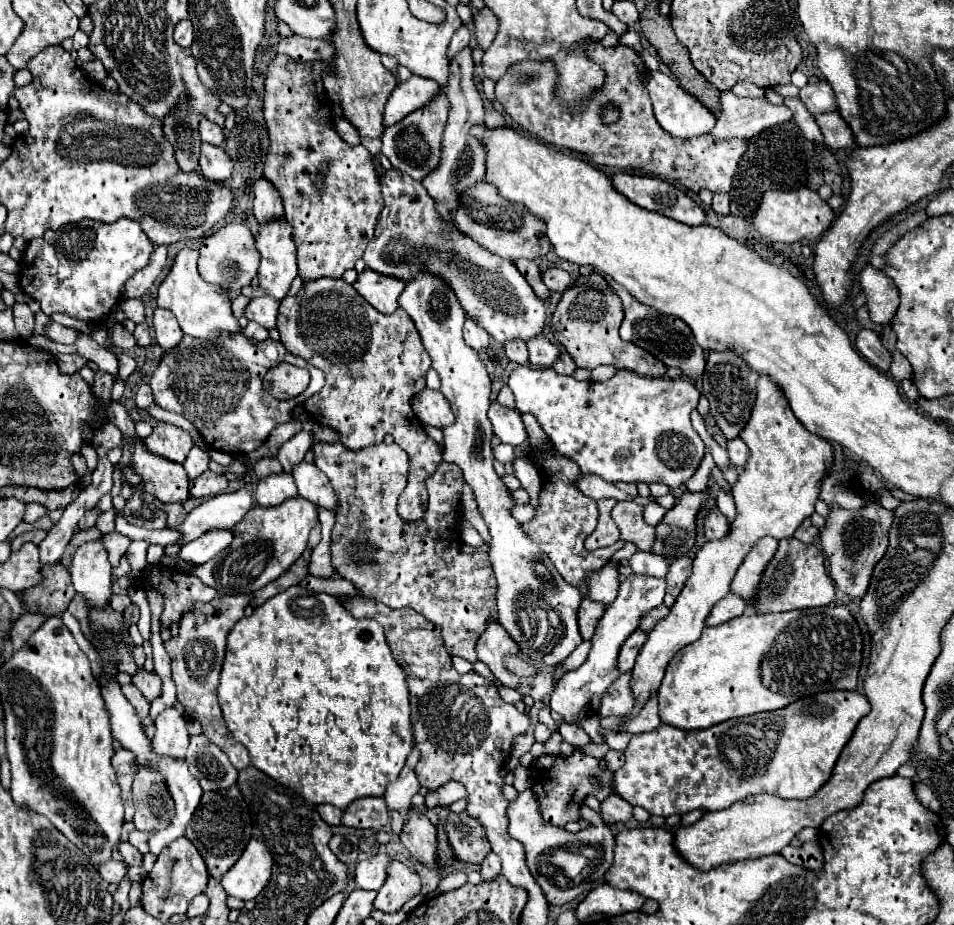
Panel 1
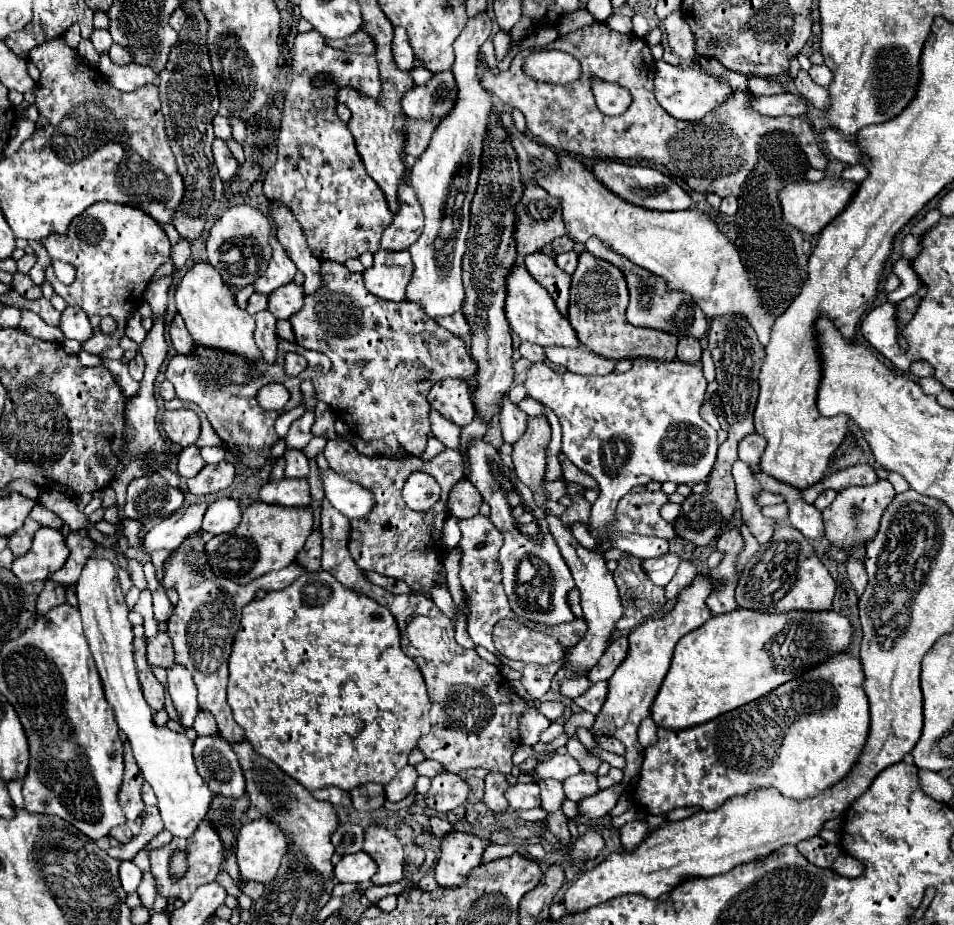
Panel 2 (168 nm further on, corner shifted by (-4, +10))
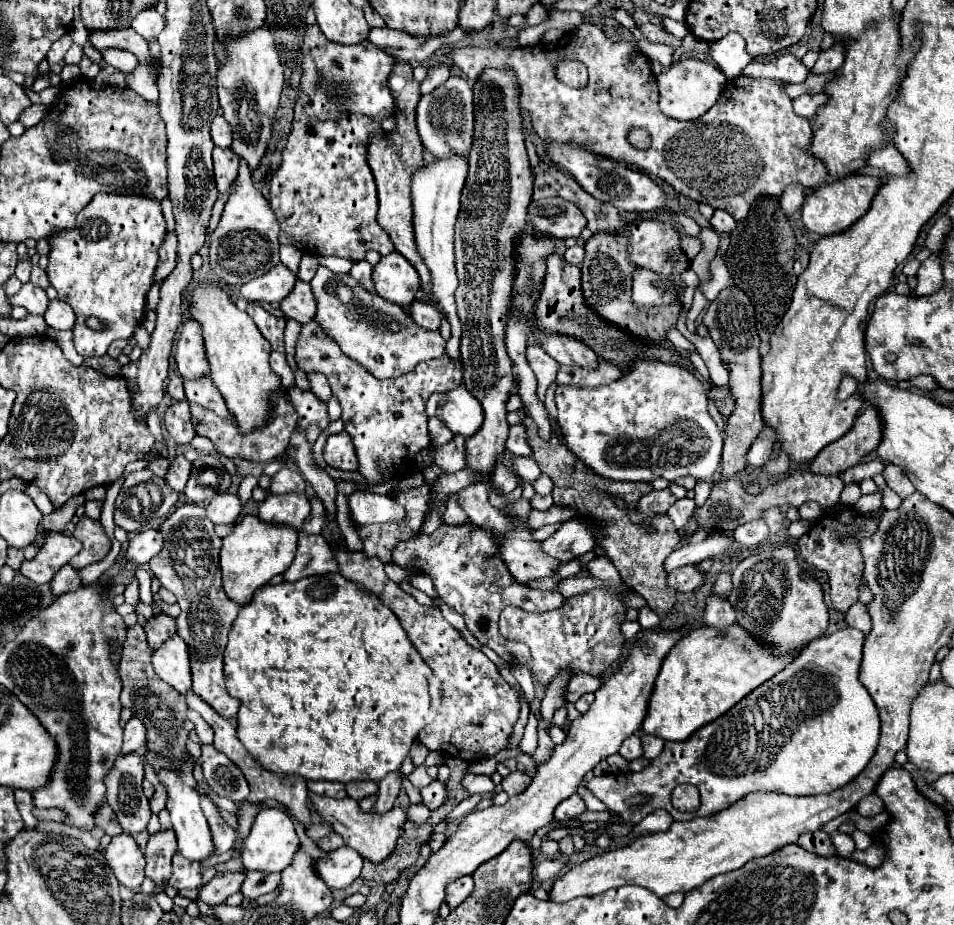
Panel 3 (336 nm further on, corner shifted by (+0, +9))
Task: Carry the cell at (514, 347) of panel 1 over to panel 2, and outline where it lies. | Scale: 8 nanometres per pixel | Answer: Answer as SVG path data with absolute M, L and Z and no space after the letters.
M522 342L520 344L520 354L522 354L522 358L530 360L532 364L546 362L548 360L546 354L544 354L544 348L542 346L536 346L536 344L530 344L530 342Z

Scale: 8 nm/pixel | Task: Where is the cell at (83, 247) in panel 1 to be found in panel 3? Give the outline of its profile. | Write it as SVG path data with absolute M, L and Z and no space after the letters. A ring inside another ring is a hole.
M94 195L94 199L80 211L76 227L70 231L60 231L50 237L48 253L48 279L50 285L58 291L58 299L68 303L76 317L78 325L74 331L74 345L82 357L100 357L106 355L108 345L114 339L132 337L134 329L142 323L146 293L152 285L152 275L158 265L158 251L166 237L166 223L160 211L160 203L154 199L140 199L134 195ZM88 317L98 317L104 323L102 331L92 331L86 325Z

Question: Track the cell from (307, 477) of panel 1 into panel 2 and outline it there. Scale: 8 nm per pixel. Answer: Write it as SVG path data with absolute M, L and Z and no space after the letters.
M332 470L320 472L320 476L324 480L326 498L332 502L332 506L338 512L348 516L350 520L364 518L376 504L376 500L372 498L372 492L364 490L364 486L350 482Z

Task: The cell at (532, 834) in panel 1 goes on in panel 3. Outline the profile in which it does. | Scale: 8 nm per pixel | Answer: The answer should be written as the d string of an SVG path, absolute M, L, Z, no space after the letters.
M514 771L514 773L510 773L508 777L502 779L502 789L504 789L510 797L514 797L514 795L520 795L520 793L530 785L530 781L532 781L532 779L530 779L526 773Z

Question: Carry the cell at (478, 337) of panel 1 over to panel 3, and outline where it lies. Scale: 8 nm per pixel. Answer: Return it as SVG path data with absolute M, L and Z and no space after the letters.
M412 303L410 313L412 313L412 319L428 331L438 331L440 321L444 319L444 313L440 311L440 307L430 305L430 303Z

